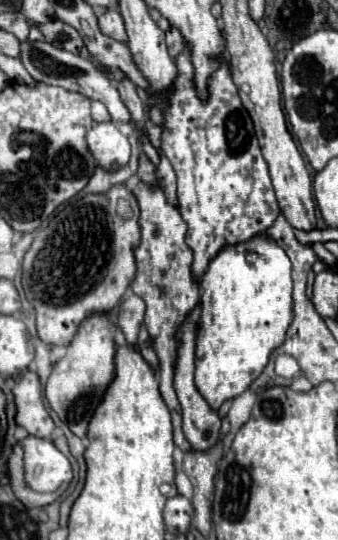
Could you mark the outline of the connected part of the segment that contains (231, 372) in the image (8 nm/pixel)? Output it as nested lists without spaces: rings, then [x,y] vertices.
[[[264,234],[238,246],[224,248],[200,280],[200,322],[196,334],[196,388],[218,410],[222,402],[240,396],[264,370],[270,352],[284,342],[292,322],[292,278],[286,252]]]

